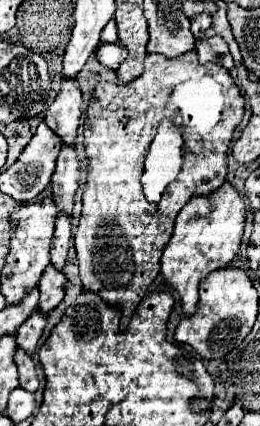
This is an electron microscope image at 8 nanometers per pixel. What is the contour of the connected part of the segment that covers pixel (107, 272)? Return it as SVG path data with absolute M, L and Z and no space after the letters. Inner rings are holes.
M196 50L186 52L178 58L164 58L162 54L148 54L144 64L144 74L130 84L110 84L100 82L88 102L84 120L84 148L88 158L86 186L82 194L82 216L74 234L74 246L80 264L80 278L84 290L96 292L110 306L118 306L122 316L132 316L148 286L156 280L160 272L160 256L168 244L178 212L194 196L204 196L214 192L226 180L226 154L232 142L232 134L244 116L244 98L234 78L222 64L198 64ZM158 118L174 118L178 126L186 130L190 138L190 158L182 166L182 174L162 194L158 206L150 206L142 198L142 186L138 186L138 174L142 174L142 154L146 154L146 142L158 126Z

